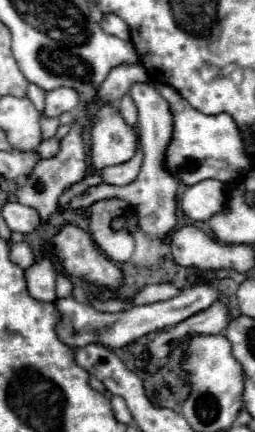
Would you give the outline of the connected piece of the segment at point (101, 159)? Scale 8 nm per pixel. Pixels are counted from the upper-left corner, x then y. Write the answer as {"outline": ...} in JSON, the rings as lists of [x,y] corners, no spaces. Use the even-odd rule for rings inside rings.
{"outline":[[[106,102],[92,116],[90,142],[92,166],[104,168],[124,164],[136,152],[138,130],[120,118],[120,112],[116,112],[112,102]]]}

